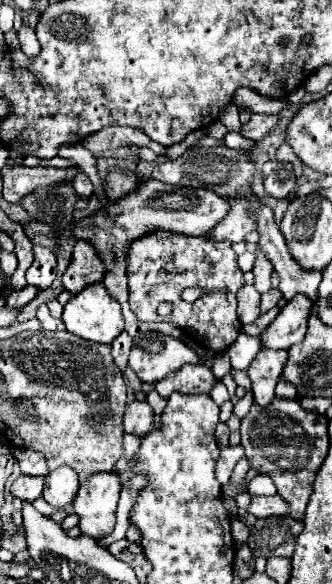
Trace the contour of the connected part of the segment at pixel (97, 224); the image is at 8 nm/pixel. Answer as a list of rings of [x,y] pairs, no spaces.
[[[149,179],[147,183],[143,183],[143,187],[139,187],[131,195],[125,195],[115,205],[109,203],[107,209],[93,213],[93,217],[77,221],[75,237],[77,239],[89,239],[99,249],[99,253],[105,261],[105,267],[107,267],[107,275],[105,275],[105,281],[103,281],[105,289],[111,293],[113,299],[119,301],[119,305],[123,309],[123,317],[125,317],[125,331],[131,337],[139,337],[147,331],[159,331],[165,335],[177,337],[181,341],[186,339],[185,332],[172,323],[139,321],[139,319],[135,319],[135,313],[129,309],[127,277],[125,277],[125,259],[127,259],[129,243],[135,241],[137,237],[143,237],[143,235],[159,231],[159,229],[203,237],[203,235],[207,235],[207,231],[211,231],[211,227],[215,227],[215,223],[219,223],[219,219],[223,219],[227,215],[229,209],[231,209],[231,201],[225,199],[225,197],[219,197],[217,193],[213,193],[209,189],[171,187],[167,183]]]

